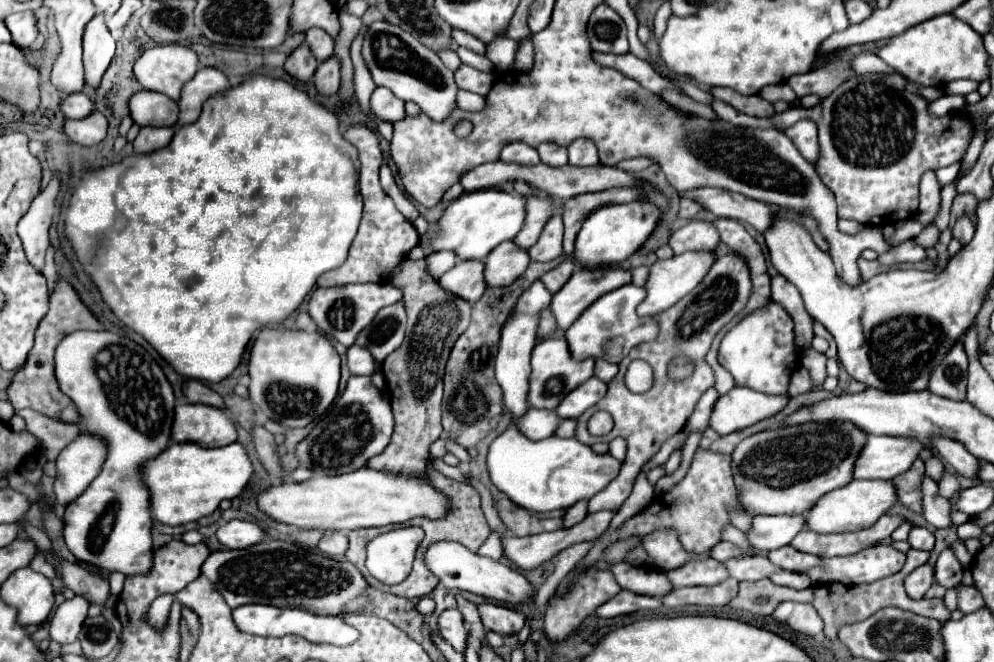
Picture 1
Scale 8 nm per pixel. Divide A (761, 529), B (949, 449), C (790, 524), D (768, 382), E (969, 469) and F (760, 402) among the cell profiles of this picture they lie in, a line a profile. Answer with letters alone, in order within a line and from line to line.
A C
B E
D
F

